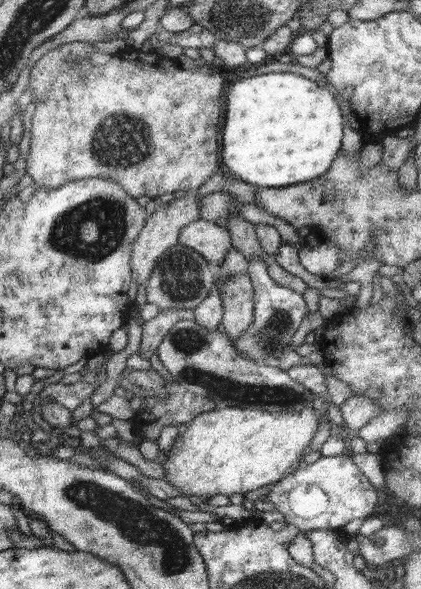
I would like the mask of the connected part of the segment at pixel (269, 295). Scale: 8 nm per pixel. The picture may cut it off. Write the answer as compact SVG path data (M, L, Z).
M259 256L248 258L248 268L250 278L255 290L254 293L254 320L244 330L244 334L235 340L235 349L239 351L244 358L251 359L255 363L265 363L277 356L277 352L282 352L286 346L291 344L294 333L298 330L304 315L309 312L303 294L298 294L290 288L284 288L267 271L265 263Z

